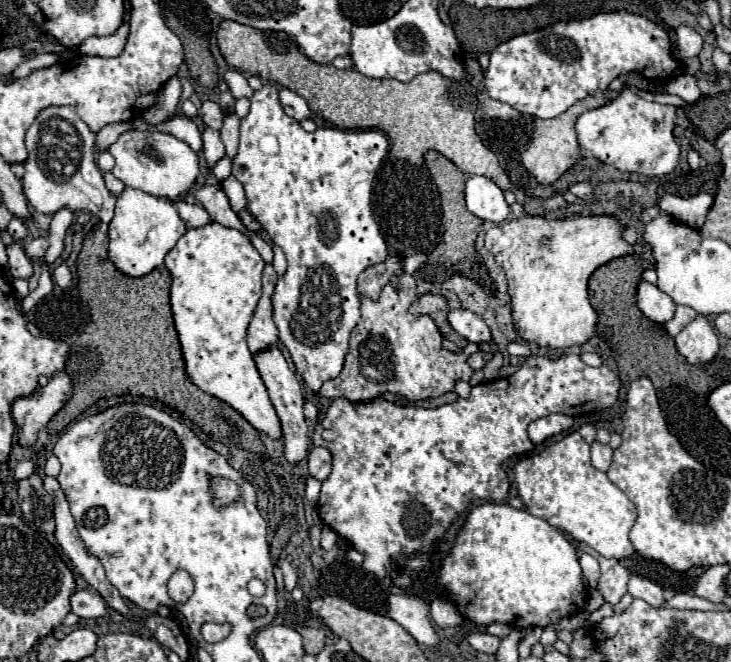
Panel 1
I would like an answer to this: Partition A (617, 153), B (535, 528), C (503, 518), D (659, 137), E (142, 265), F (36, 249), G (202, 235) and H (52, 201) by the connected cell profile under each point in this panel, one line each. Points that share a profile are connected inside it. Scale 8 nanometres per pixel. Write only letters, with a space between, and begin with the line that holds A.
A D
B C
E
F
G
H

